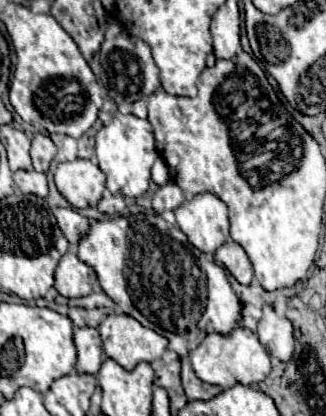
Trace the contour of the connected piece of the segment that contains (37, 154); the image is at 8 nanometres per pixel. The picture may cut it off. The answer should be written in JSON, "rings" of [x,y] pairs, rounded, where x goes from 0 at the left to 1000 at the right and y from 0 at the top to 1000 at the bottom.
{"rings":[[[107,322],[95,337],[95,380],[101,380],[101,404],[113,413],[144,413],[150,394],[169,375],[175,356],[163,346],[163,337],[144,322]]]}

